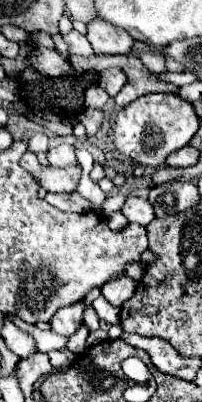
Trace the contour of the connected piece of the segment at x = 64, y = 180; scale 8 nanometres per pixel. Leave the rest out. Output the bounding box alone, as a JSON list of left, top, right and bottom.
[21,151,81,193]

